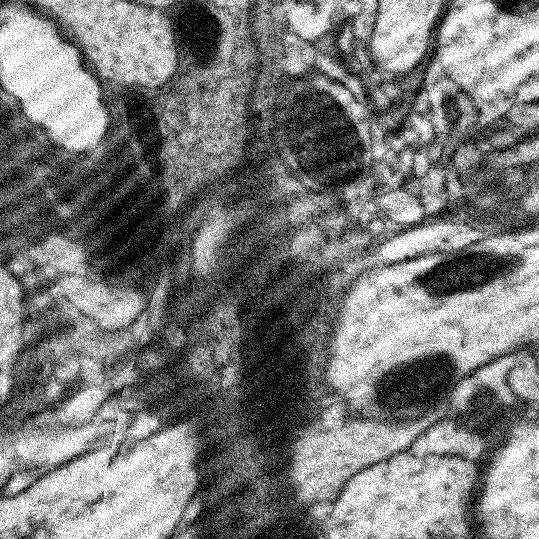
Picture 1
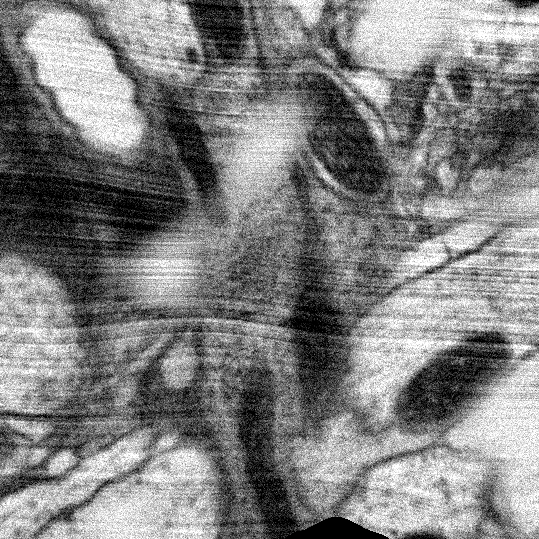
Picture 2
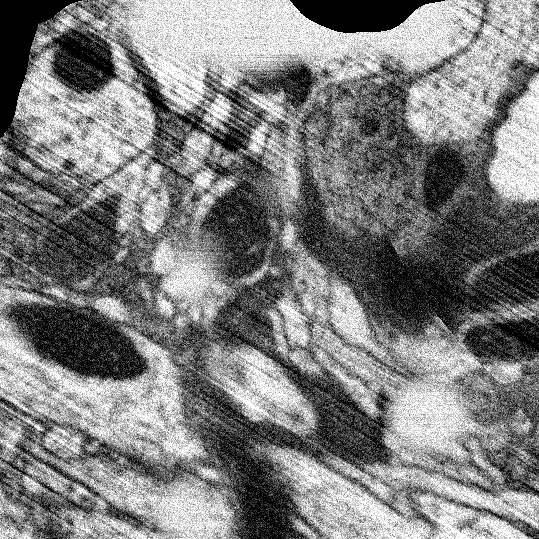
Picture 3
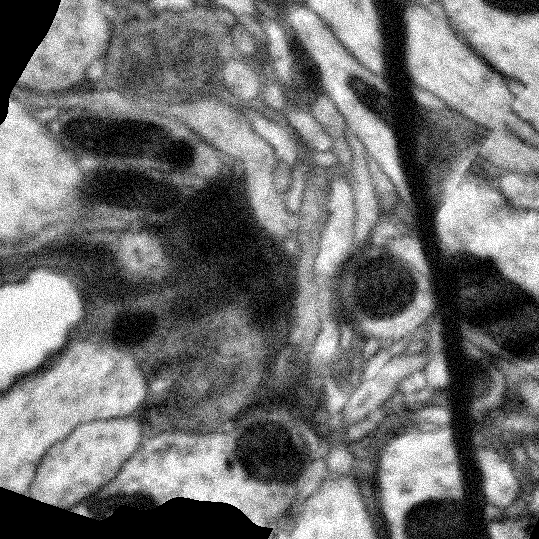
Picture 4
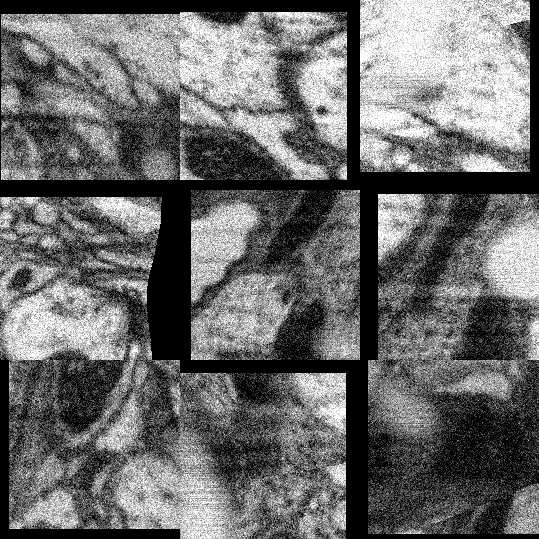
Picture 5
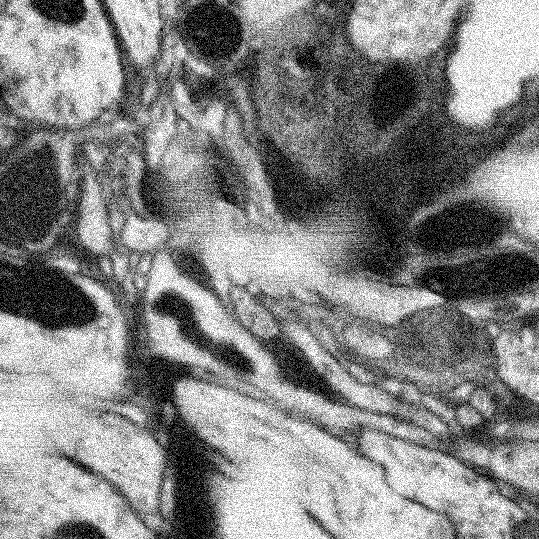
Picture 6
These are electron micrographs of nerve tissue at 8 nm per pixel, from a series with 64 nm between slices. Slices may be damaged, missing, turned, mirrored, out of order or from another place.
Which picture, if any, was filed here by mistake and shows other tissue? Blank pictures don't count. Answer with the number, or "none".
none

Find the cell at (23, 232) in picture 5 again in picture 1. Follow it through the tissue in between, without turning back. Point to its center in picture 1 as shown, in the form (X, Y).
(433, 198)

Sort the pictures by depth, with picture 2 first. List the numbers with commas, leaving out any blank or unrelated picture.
2, 5, 1, 3, 6, 4

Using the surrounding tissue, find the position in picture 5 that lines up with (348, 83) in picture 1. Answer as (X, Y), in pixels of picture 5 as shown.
(108, 437)

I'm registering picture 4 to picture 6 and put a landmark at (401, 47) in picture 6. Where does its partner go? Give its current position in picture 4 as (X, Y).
(116, 357)

